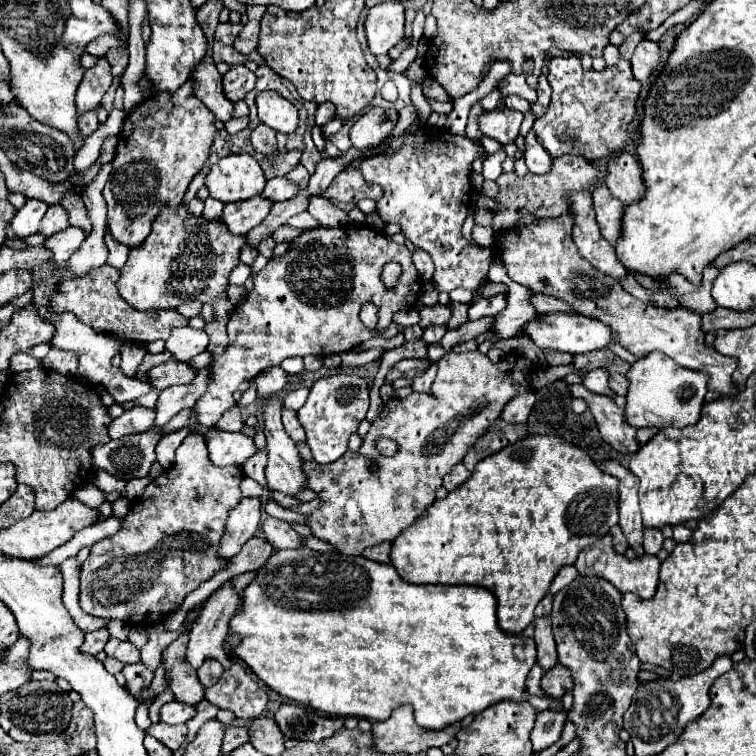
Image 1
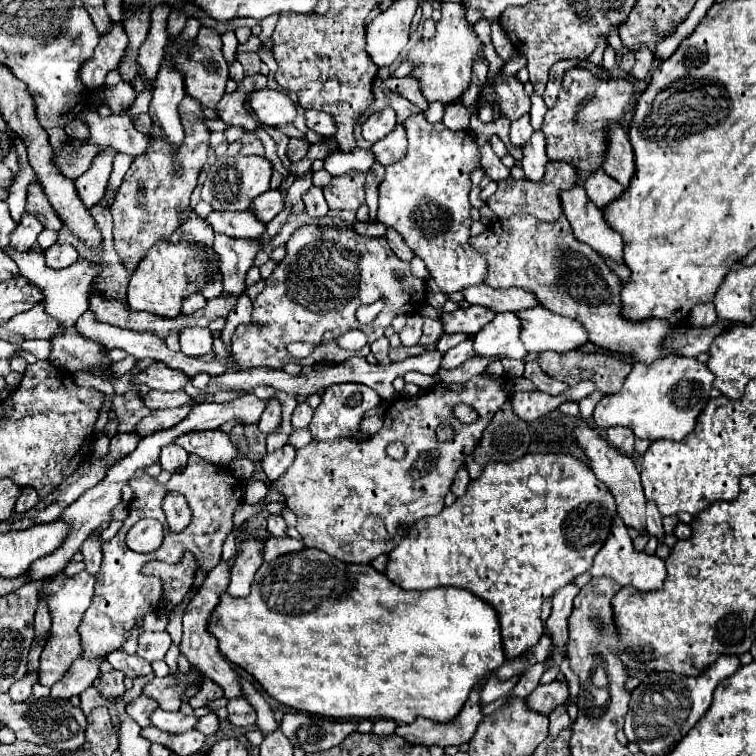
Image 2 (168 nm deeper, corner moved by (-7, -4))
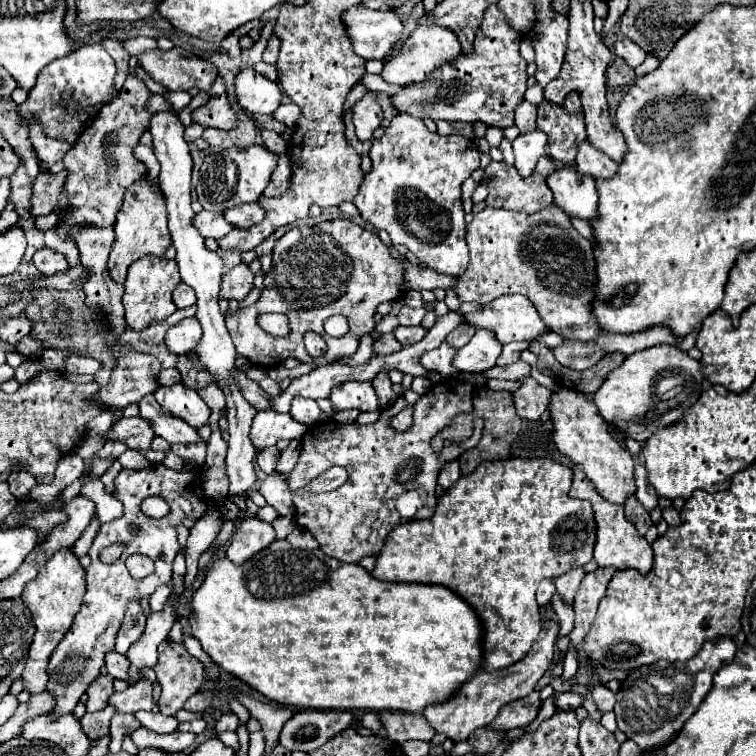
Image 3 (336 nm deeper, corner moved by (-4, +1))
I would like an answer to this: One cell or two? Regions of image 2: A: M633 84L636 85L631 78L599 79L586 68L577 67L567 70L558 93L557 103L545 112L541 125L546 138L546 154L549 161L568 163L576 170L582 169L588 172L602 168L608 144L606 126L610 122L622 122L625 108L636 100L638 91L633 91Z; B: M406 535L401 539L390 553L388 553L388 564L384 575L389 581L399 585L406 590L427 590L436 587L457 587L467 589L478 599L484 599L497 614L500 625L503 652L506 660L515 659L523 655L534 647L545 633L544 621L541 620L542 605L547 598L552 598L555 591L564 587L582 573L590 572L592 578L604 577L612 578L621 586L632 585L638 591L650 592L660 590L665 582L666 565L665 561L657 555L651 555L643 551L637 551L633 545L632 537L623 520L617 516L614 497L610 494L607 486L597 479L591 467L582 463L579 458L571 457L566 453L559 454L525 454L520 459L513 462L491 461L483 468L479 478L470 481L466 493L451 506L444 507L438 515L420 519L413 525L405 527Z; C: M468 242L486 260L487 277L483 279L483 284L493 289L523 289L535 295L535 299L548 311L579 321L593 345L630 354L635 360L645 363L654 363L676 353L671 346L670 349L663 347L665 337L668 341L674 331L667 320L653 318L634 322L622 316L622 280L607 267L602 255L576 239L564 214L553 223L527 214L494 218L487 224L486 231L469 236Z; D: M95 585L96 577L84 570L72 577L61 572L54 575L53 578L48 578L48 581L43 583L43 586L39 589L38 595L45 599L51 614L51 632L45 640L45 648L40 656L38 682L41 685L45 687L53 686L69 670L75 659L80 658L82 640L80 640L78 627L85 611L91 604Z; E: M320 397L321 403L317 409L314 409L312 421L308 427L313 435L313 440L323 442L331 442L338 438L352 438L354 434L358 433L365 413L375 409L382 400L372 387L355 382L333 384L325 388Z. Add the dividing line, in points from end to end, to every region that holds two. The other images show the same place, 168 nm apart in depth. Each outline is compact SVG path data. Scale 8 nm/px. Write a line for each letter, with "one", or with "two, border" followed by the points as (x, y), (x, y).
A: one
B: two, border (616, 515), (610, 522), (609, 533), (605, 542), (593, 557), (590, 571)
C: one
D: one
E: one

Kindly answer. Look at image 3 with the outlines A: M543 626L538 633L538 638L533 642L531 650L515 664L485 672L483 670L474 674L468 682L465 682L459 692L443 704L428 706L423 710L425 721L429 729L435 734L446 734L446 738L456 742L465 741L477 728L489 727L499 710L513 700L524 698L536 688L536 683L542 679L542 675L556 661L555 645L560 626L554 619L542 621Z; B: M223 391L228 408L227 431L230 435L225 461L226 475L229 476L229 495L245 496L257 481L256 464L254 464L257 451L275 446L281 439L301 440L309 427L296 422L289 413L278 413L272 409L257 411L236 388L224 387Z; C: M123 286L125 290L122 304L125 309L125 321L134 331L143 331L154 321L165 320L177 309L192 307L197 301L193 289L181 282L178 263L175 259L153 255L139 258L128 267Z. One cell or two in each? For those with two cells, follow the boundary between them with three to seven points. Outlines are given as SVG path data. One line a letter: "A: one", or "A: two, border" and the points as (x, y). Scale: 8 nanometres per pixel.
A: one
B: two, border (257, 411), (253, 416), (248, 434), (251, 443), (257, 450)
C: two, border (180, 281), (172, 292), (172, 300), (177, 308)

